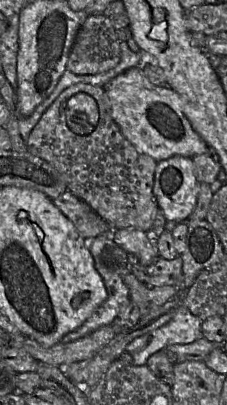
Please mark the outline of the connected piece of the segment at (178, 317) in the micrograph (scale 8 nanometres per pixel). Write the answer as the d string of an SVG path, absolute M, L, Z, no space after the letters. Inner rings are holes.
M180 306L167 324L136 338L125 352L131 355L132 365L146 365L151 355L170 345L190 344L201 338L202 322L188 308Z

